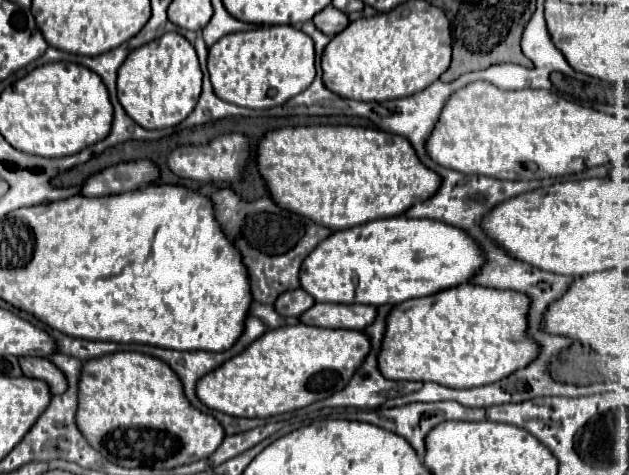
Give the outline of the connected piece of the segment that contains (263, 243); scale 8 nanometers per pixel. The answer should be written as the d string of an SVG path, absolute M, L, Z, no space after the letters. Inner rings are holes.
M219 189L213 197L217 221L223 225L225 235L237 245L243 255L243 261L249 269L251 291L257 303L275 303L281 293L299 289L299 271L305 257L329 235L331 229L317 225L307 217L299 217L297 213L283 209L269 197L261 197L257 201L243 201L233 189Z

